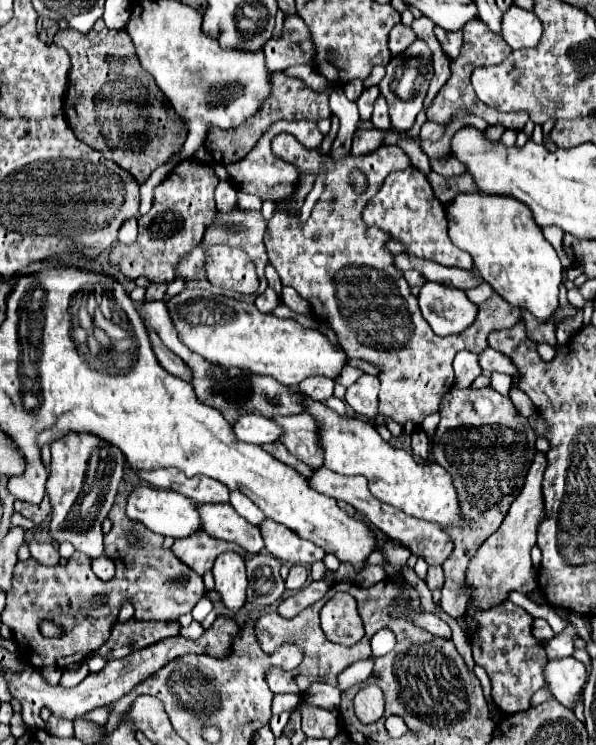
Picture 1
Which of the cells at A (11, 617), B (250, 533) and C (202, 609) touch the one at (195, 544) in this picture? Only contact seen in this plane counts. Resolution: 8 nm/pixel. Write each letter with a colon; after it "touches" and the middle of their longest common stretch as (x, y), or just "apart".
A: touches (185, 564)
B: touches (225, 540)
C: apart

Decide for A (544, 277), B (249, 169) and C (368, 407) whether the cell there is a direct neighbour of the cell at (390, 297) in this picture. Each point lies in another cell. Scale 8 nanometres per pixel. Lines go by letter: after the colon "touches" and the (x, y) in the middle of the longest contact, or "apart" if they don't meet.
A: touches (506, 301)
B: touches (284, 199)
C: touches (377, 402)

